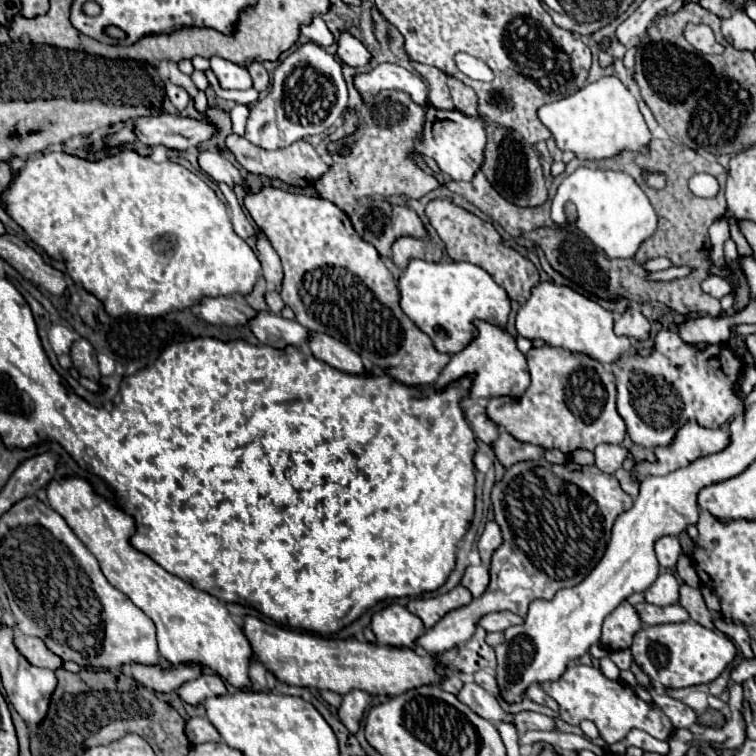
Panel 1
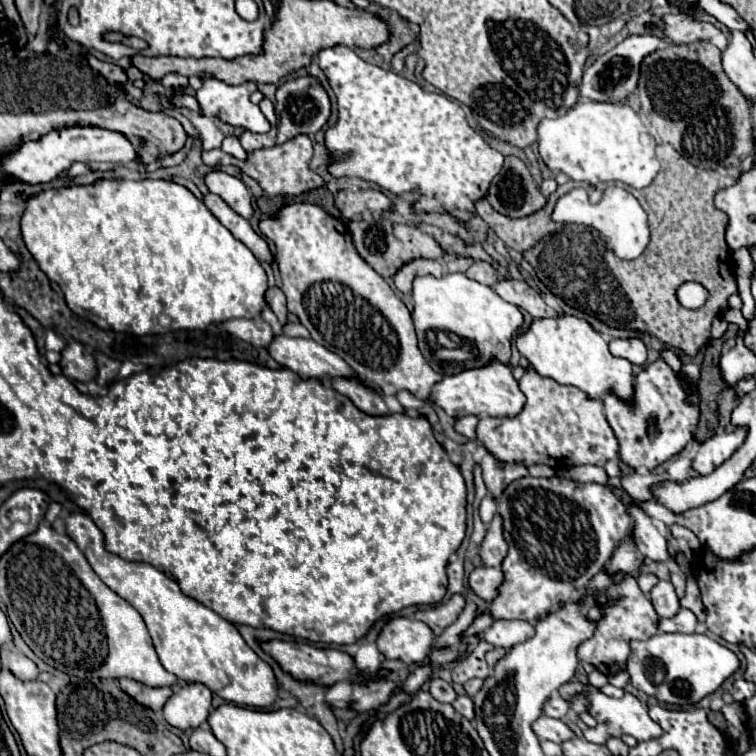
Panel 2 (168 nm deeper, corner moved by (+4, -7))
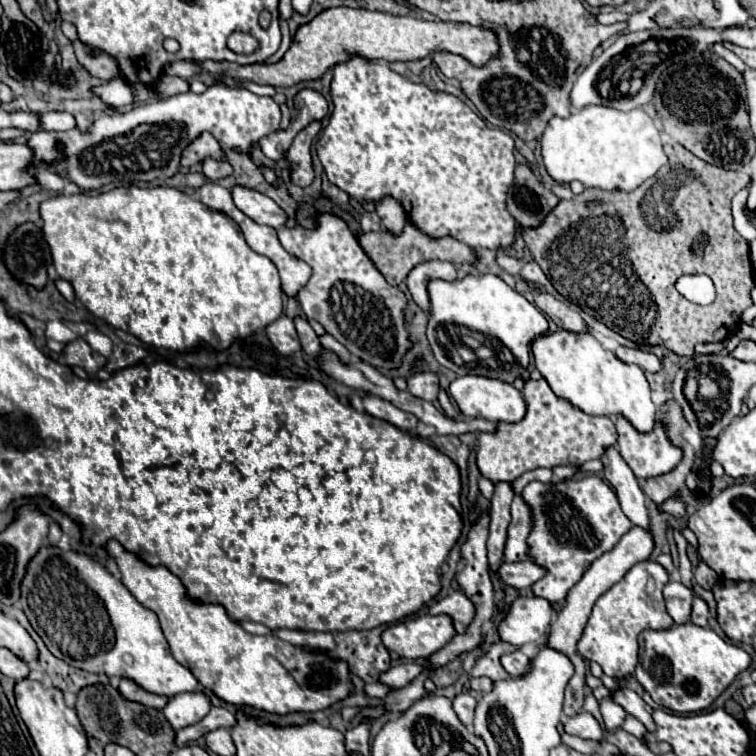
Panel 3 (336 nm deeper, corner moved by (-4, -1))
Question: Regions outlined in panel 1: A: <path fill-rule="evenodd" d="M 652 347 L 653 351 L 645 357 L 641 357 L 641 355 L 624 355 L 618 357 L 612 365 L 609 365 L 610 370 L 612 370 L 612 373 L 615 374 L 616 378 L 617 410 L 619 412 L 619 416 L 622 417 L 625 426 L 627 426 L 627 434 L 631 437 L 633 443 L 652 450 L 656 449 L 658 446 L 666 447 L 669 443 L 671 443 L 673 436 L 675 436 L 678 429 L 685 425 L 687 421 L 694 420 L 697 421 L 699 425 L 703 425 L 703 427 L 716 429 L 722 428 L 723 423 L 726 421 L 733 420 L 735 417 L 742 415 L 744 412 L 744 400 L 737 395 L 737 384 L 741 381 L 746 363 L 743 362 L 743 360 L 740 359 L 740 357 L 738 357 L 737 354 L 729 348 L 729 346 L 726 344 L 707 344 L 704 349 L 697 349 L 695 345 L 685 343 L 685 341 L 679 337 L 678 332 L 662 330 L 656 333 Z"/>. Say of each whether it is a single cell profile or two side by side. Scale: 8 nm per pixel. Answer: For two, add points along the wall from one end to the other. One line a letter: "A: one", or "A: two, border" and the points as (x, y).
A: one

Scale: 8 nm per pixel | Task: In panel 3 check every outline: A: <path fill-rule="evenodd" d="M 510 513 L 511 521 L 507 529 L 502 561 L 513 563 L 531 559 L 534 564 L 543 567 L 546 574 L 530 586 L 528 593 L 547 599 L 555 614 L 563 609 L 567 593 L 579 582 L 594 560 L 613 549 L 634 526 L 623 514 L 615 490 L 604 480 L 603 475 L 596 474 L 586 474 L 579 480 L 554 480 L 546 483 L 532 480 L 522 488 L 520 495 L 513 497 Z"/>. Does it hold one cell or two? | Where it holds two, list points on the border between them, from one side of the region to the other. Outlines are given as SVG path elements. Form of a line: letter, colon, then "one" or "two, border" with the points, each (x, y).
A: two, border (520, 495), (520, 498), (530, 511), (531, 524), (526, 537), (526, 553), (528, 558)

